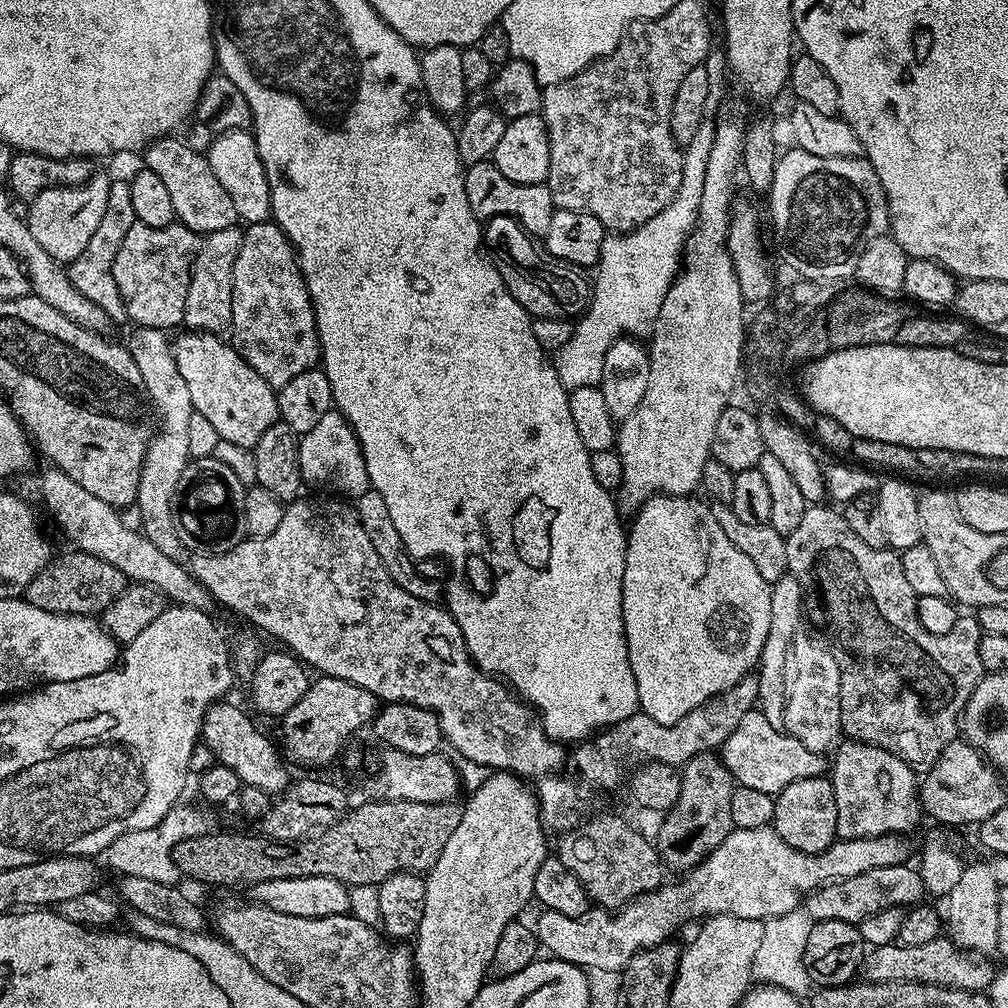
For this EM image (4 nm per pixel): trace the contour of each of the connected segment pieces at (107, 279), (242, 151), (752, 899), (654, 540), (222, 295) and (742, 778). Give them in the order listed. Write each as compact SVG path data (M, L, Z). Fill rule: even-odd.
M124 178L122 180L113 179L110 194L106 198L106 210L102 213L98 230L94 230L90 242L86 242L86 250L82 250L82 254L78 254L78 258L74 258L66 268L70 282L74 282L74 290L78 290L86 298L90 298L90 302L94 302L94 306L106 310L109 321L112 322L120 319L123 321L128 315L126 306L122 302L122 294L118 294L118 282L114 282L112 267L114 266L114 258L118 258L122 238L126 238L130 226L137 223L128 180Z
M235 128L219 133L215 138L217 140L206 148L210 170L214 170L214 175L218 177L218 182L222 182L226 194L230 194L237 217L245 225L265 223L272 214L272 195L264 163L256 149L255 135L243 128Z
M772 827L758 830L733 828L701 864L687 873L681 884L661 883L654 892L631 900L623 908L608 911L593 907L581 916L567 916L547 910L534 923L541 949L549 957L596 972L619 973L634 954L663 944L679 924L710 916L750 918L761 922L778 914L790 914L801 907L808 893L833 880L854 878L866 870L903 864L909 858L903 835L871 836L857 840L837 839L816 856L794 850ZM700 916L700 917L699 917ZM593 968L593 969L592 969Z
M653 496L647 503L641 505L637 514L633 517L634 522L628 528L628 544L626 554L626 570L623 571L623 629L626 630L627 657L634 673L635 685L638 686L639 711L645 712L655 722L662 724L673 724L678 718L685 718L698 706L702 706L710 698L724 693L737 684L744 676L749 675L760 661L762 646L765 645L769 636L771 602L770 590L772 585L768 584L762 574L755 569L751 561L742 550L738 550L730 538L723 533L722 526L714 516L711 505L703 499L698 500L696 496Z
M239 227L209 232L200 241L200 249L192 263L190 290L186 294L183 327L194 332L224 334L232 326L232 275L234 258L242 250L243 231Z
M753 710L746 714L746 718L742 718L742 722L738 722L734 734L726 738L726 742L718 750L718 755L737 785L750 786L771 796L790 786L790 782L798 782L798 778L814 778L825 775L826 772L825 753L810 750L807 746L802 746L798 738L774 730L766 714L759 710Z

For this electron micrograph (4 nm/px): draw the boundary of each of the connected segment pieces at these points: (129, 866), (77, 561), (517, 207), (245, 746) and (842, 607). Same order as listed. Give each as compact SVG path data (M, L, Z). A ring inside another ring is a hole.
M181 802L168 811L168 816L158 825L144 830L123 832L114 842L110 842L108 849L102 853L110 867L120 876L134 878L151 878L154 882L176 884L180 875L173 863L173 847L188 838L205 836L210 830L205 814L187 802Z
M71 551L65 556L57 555L49 560L46 567L30 582L23 599L28 600L30 606L38 606L38 610L68 612L72 616L99 617L126 587L122 570L118 570L118 566L110 566L110 562L102 562L102 558L94 558L94 554Z
M483 160L477 164L467 165L464 185L466 202L470 202L470 210L476 215L477 220L487 222L494 216L513 216L530 235L537 238L547 237L550 218L557 209L554 198L550 198L547 183L510 182L510 178L506 178L506 174L502 174L502 170L498 170L495 164Z
M217 702L208 707L208 713L204 715L202 742L210 748L219 763L234 772L241 785L249 784L269 794L283 792L290 783L290 777L289 765L281 749L272 745L271 738L238 705L228 703Z
M823 503L805 507L802 522L798 522L796 529L787 536L788 572L795 580L800 581L800 586L803 589L811 589L812 584L813 590L816 591L816 604L820 607L820 620L822 623L828 624L824 628L825 636L822 636L822 640L830 649L834 662L838 662L838 670L840 671L840 709L842 710L840 731L847 739L861 740L863 744L873 744L898 758L902 758L902 762L906 762L911 768L927 770L939 758L942 750L946 750L949 742L957 739L964 708L970 702L980 677L985 675L982 658L980 657L980 637L982 635L980 623L976 621L975 615L961 615L957 619L955 632L942 634L941 636L929 634L922 626L922 622L918 622L918 610L916 609L918 597L914 590L910 588L910 583L906 582L901 557L888 548L866 546L866 542L862 542L862 538L858 538L858 534L854 534L854 530L850 530L850 526L846 526L843 511L836 509L835 512L832 508L824 507Z

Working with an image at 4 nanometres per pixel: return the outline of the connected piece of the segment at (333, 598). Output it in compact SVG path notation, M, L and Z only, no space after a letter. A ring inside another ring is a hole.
M297 498L285 507L282 514L282 522L278 522L278 530L269 536L258 536L246 538L234 550L226 550L226 554L202 554L195 553L191 557L190 571L195 576L198 583L211 594L213 601L217 605L221 604L224 608L229 608L232 612L237 612L240 616L245 616L251 627L265 628L276 640L281 640L283 647L287 651L295 654L309 669L315 670L320 676L333 676L342 678L346 682L354 682L354 686L362 686L362 690L370 690L370 694L376 696L380 702L403 702L422 706L426 710L433 712L440 723L441 737L457 752L460 756L465 756L472 764L481 764L484 770L503 770L511 772L521 778L539 778L544 775L560 774L565 770L566 764L565 745L558 740L552 740L544 732L544 725L541 724L535 715L530 714L530 708L519 696L513 694L508 685L497 680L495 676L489 676L480 671L472 660L471 654L466 650L466 642L462 638L462 630L454 618L443 607L435 608L432 604L427 604L424 600L419 600L415 591L403 588L396 583L393 573L388 571L388 567L382 562L382 558L374 550L374 545L370 543L370 537L366 535L366 530L362 530L362 522L358 518L355 507L351 503L345 502L340 498L324 498L328 500L304 500Z

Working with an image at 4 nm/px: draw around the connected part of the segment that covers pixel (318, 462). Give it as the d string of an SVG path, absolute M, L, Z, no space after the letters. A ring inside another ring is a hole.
M335 410L327 412L314 430L300 436L300 473L305 485L325 488L328 491L325 493L340 498L358 498L363 492L369 491L366 462L360 443L342 413Z

